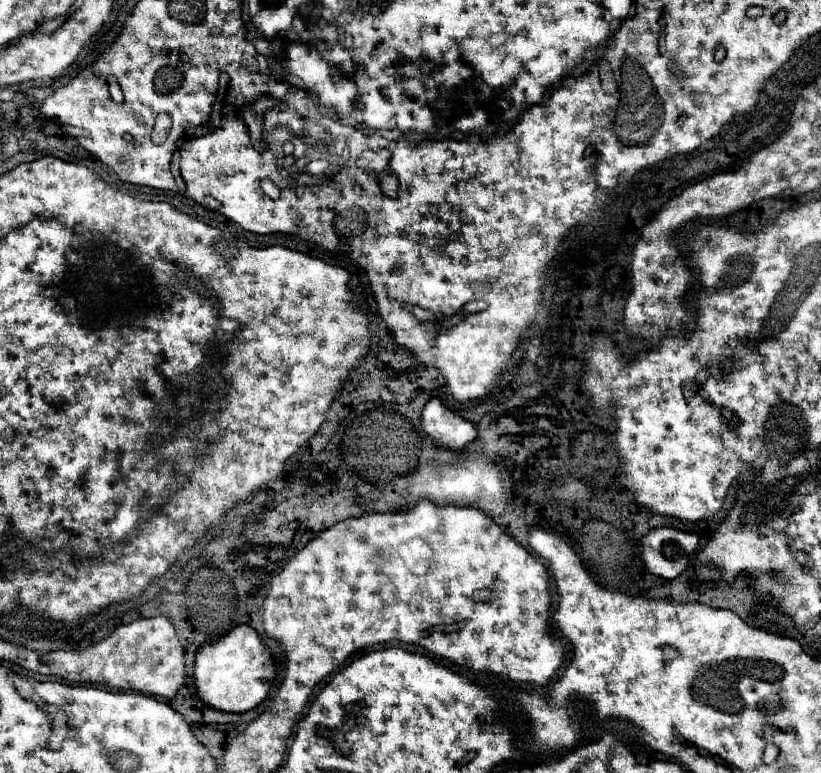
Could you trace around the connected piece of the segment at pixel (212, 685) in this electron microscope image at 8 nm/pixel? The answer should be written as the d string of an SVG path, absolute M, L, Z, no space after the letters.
M250 625L234 627L220 641L204 645L196 655L194 681L198 695L206 705L220 711L244 713L254 709L266 699L274 679L276 679L276 663L270 651L260 641L256 629L252 629Z

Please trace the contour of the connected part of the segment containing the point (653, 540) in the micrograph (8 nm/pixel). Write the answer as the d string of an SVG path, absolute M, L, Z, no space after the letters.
M660 527L642 537L642 559L650 573L674 579L688 569L700 537L670 527Z

